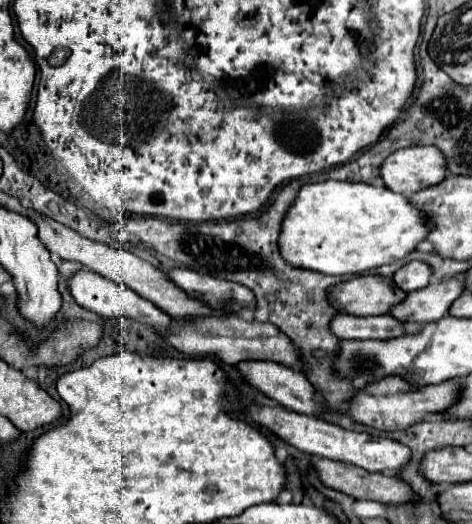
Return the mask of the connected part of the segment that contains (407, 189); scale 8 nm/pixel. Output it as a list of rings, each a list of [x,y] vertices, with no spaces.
[[[432,145],[398,149],[380,165],[382,183],[406,197],[412,197],[414,193],[436,183],[442,183],[446,179],[446,173],[446,157],[438,147]]]

